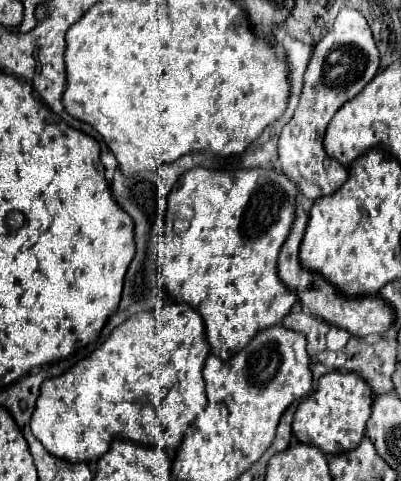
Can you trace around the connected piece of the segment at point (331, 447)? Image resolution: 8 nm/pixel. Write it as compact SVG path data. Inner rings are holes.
M330 371L320 377L318 389L298 405L294 413L292 433L300 443L318 447L326 455L352 451L364 437L364 427L370 419L370 405L372 389L368 387L368 383L364 383L360 375Z

